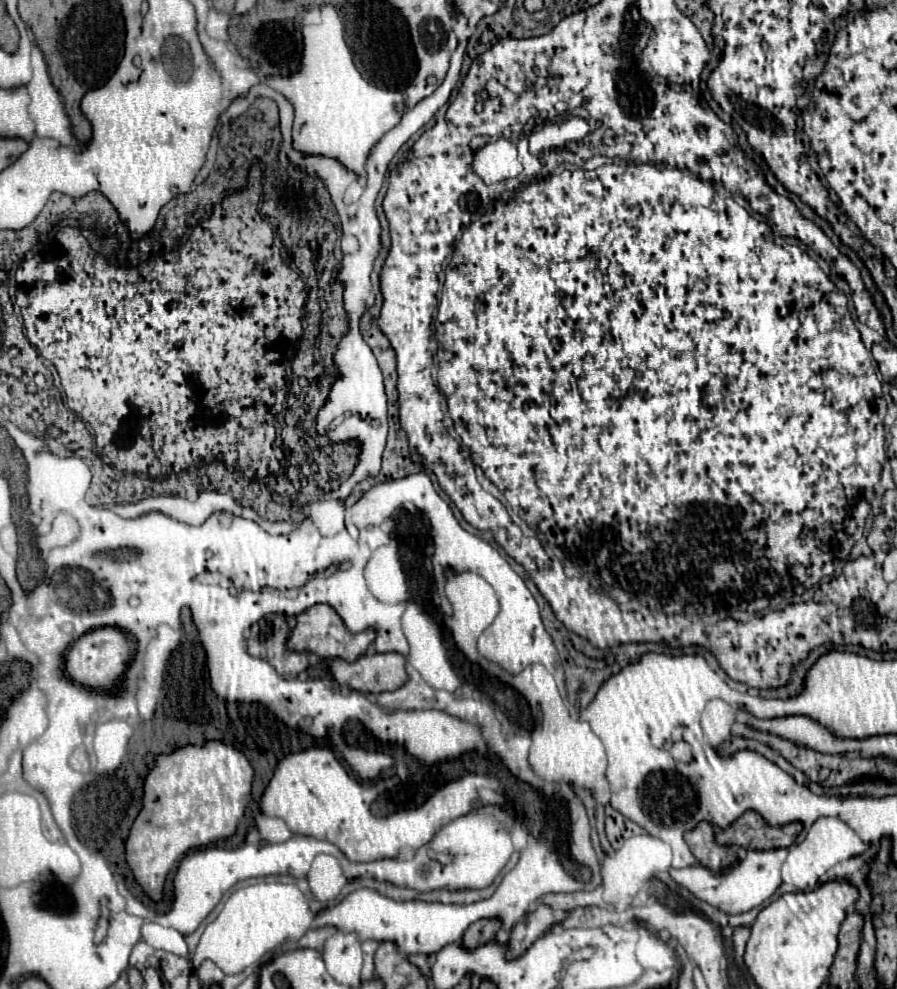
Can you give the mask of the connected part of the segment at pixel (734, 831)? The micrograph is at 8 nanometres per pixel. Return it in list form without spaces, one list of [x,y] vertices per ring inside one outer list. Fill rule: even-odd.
[[[744,811],[728,829],[722,829],[720,835],[724,843],[736,843],[746,849],[778,849],[788,847],[800,831],[800,821],[772,827],[756,811]]]

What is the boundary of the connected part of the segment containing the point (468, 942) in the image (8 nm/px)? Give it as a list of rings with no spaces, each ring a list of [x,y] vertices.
[[[492,917],[492,919],[480,919],[476,923],[472,923],[466,933],[464,933],[464,939],[462,939],[462,945],[472,949],[472,947],[478,947],[478,945],[484,945],[488,941],[492,941],[500,929],[500,919]]]

